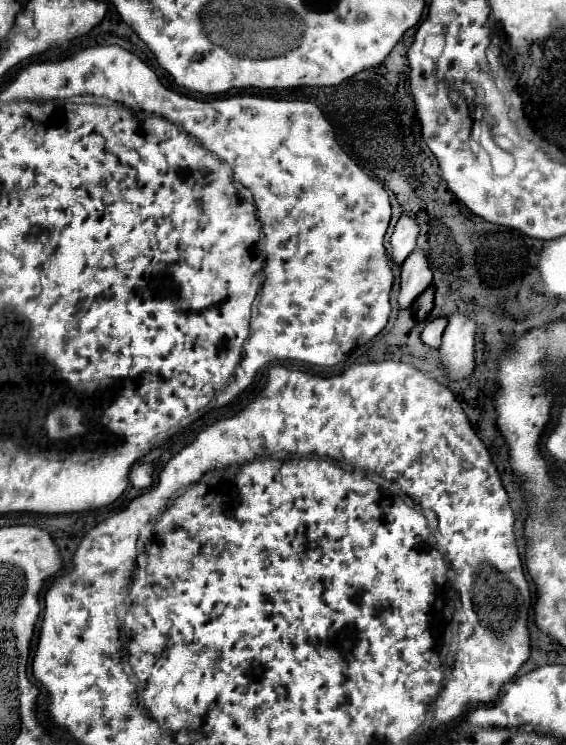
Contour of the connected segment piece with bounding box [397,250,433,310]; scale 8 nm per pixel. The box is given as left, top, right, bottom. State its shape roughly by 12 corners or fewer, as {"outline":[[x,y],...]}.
{"outline":[[423,252],[401,266],[401,310],[431,286],[433,274]]}

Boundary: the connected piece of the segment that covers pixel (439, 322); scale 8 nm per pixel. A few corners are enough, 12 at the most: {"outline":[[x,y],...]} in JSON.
{"outline":[[447,318],[427,322],[423,344],[439,348]]}

